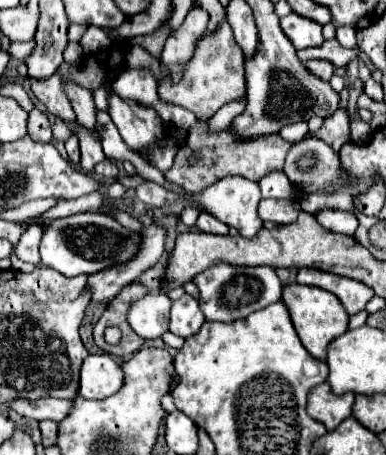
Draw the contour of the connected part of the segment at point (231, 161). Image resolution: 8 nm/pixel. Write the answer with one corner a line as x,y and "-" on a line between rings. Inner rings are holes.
198,120
190,130
186,146
178,148
174,166
164,174
164,178
168,182
184,188
186,192
202,192
204,188
212,186
220,178
226,178
232,174
254,178
258,182
270,170
282,170
284,158
286,158
286,152
290,150
290,146
292,144
284,142
278,134
270,134
270,138
258,138
258,142
234,142
234,138
230,138
228,130
208,136
206,124
202,120

